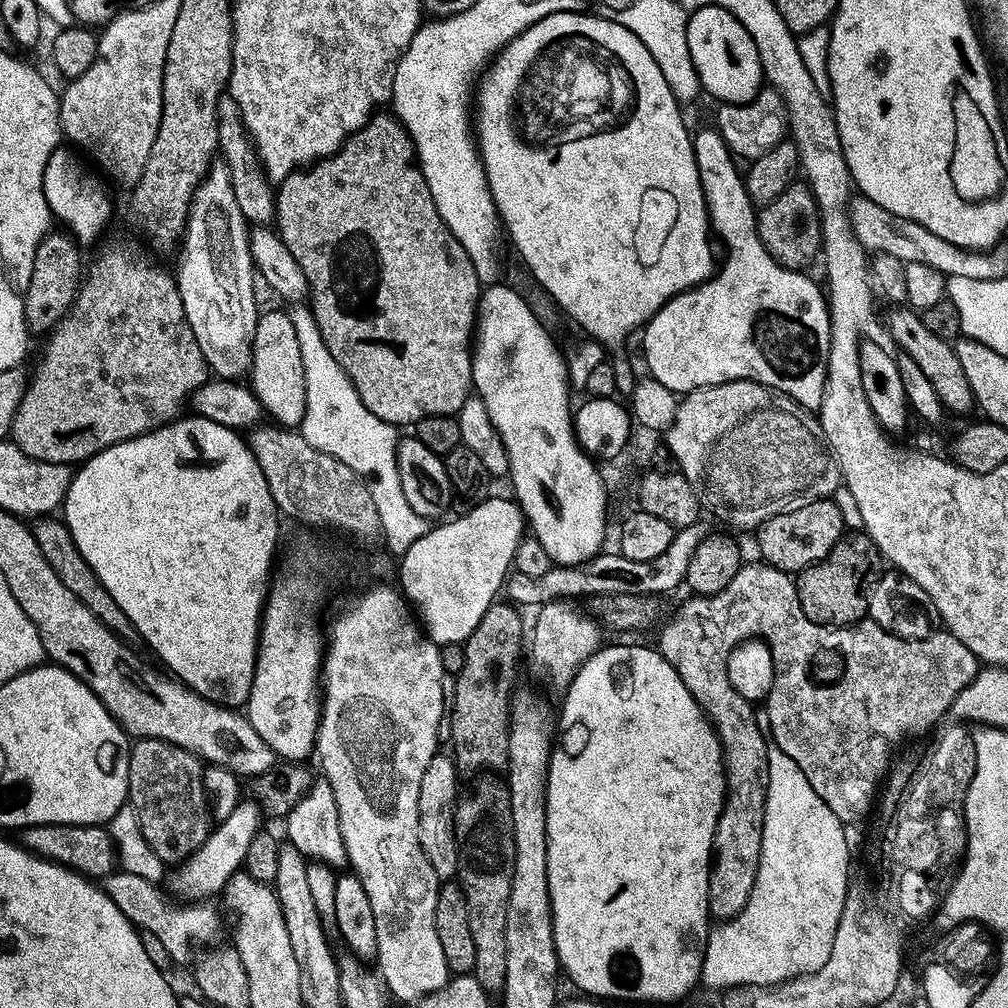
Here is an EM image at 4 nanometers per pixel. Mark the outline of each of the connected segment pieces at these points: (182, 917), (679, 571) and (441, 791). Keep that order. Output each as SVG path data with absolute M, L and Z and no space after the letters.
M123 870L104 877L102 887L110 902L126 914L128 921L135 924L141 933L149 932L176 964L193 959L192 944L211 943L210 940L220 932L220 916L212 902L177 902L160 884L152 884L146 878L138 878L138 874Z
M697 522L677 529L673 533L670 546L650 562L635 562L616 552L613 554L600 552L584 564L553 565L546 574L542 574L538 578L531 578L528 574L511 569L504 580L503 595L506 594L505 597L515 605L534 606L533 608L546 605L552 600L576 598L572 596L583 596L583 598L602 594L662 596L664 592L668 592L680 584L683 585L688 575L689 558L693 556L694 550L708 532L703 524Z
M438 752L430 760L427 772L422 774L419 787L419 844L441 881L453 879L458 872L457 842L455 835L455 807L460 794L458 790L458 773L453 757Z

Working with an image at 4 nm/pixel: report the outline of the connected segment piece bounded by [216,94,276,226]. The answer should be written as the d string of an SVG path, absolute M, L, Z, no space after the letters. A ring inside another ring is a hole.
M223 95L216 107L218 114L218 152L222 163L230 174L230 182L234 186L234 198L238 202L238 210L242 210L244 219L254 226L268 226L276 219L276 193L273 181L269 180L260 164L252 137L248 135L242 122L242 114L230 95Z

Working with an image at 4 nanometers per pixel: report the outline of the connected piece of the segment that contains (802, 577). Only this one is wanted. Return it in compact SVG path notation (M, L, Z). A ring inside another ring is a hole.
M863 530L845 531L838 542L818 562L806 566L795 577L798 601L806 616L827 628L844 628L868 615L868 590L881 575L882 557L878 546Z

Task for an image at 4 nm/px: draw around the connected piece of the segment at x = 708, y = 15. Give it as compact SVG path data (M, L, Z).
M718 6L697 8L688 17L686 38L701 89L709 92L716 102L745 104L758 95L765 83L760 55L754 46L754 38L750 38L746 26L742 26L734 14Z

